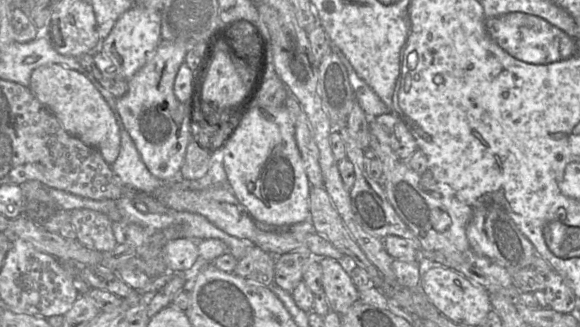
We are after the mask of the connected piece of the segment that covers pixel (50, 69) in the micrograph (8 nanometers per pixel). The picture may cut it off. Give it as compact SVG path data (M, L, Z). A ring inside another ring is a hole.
M59 64L40 66L32 71L29 89L37 100L56 116L69 134L96 148L109 165L115 162L120 151L119 127L107 102L84 75Z

